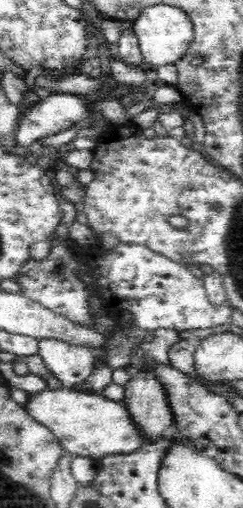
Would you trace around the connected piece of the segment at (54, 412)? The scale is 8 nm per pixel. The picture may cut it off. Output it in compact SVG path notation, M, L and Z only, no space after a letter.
M68 387L59 389L46 388L42 393L28 395L28 401L24 407L38 423L43 423L58 438L60 445L66 452L74 456L102 460L113 454L132 454L140 450L147 443L144 435L140 434L140 429L136 426L135 420L128 412L128 407L123 401L112 401L105 398L101 393L79 391Z

